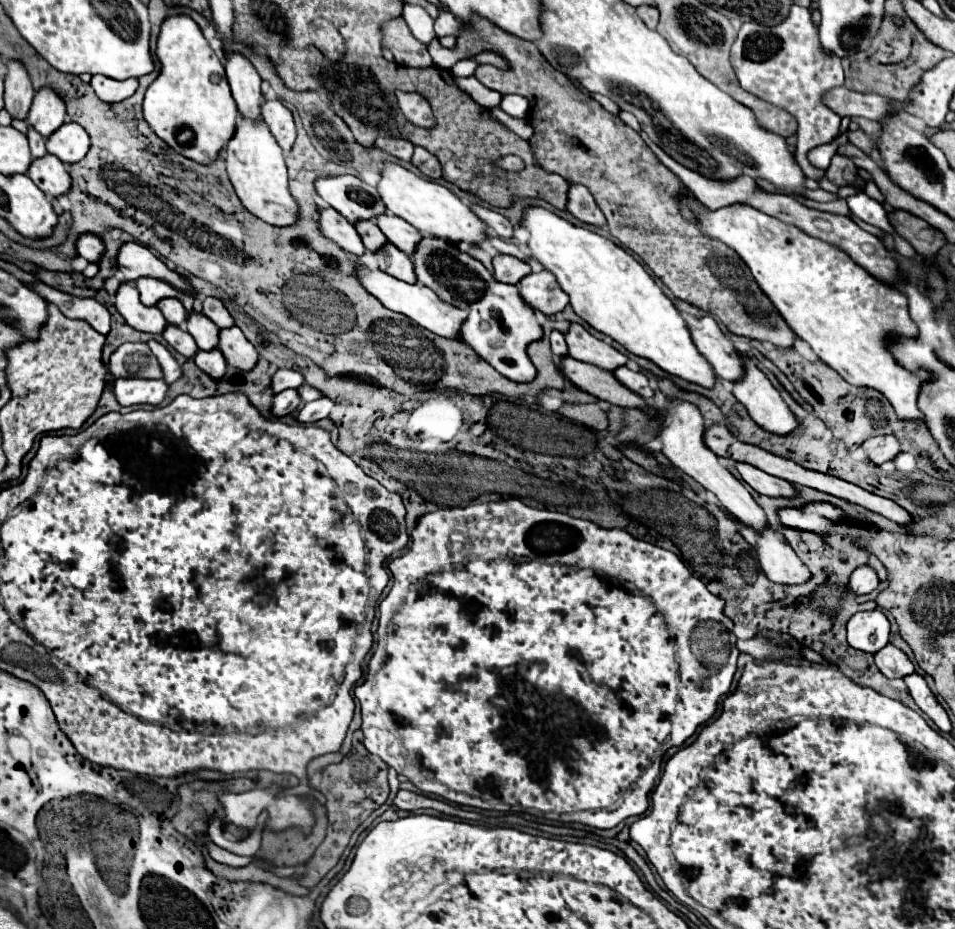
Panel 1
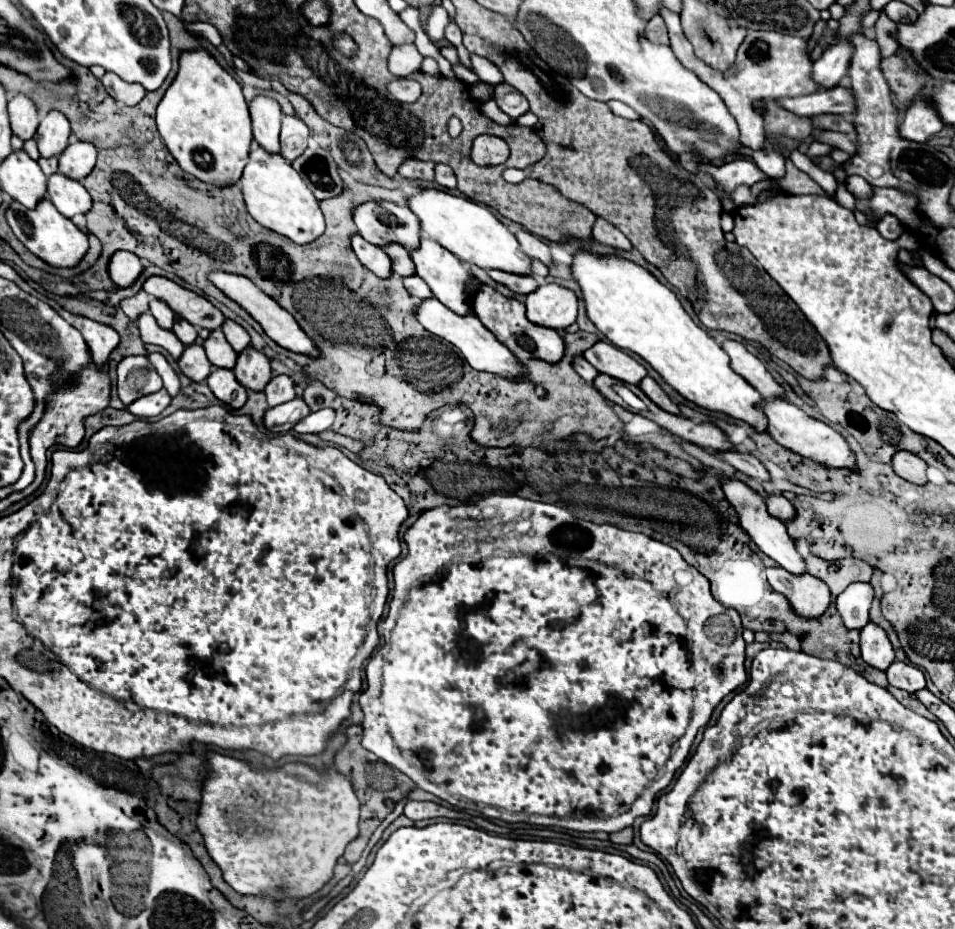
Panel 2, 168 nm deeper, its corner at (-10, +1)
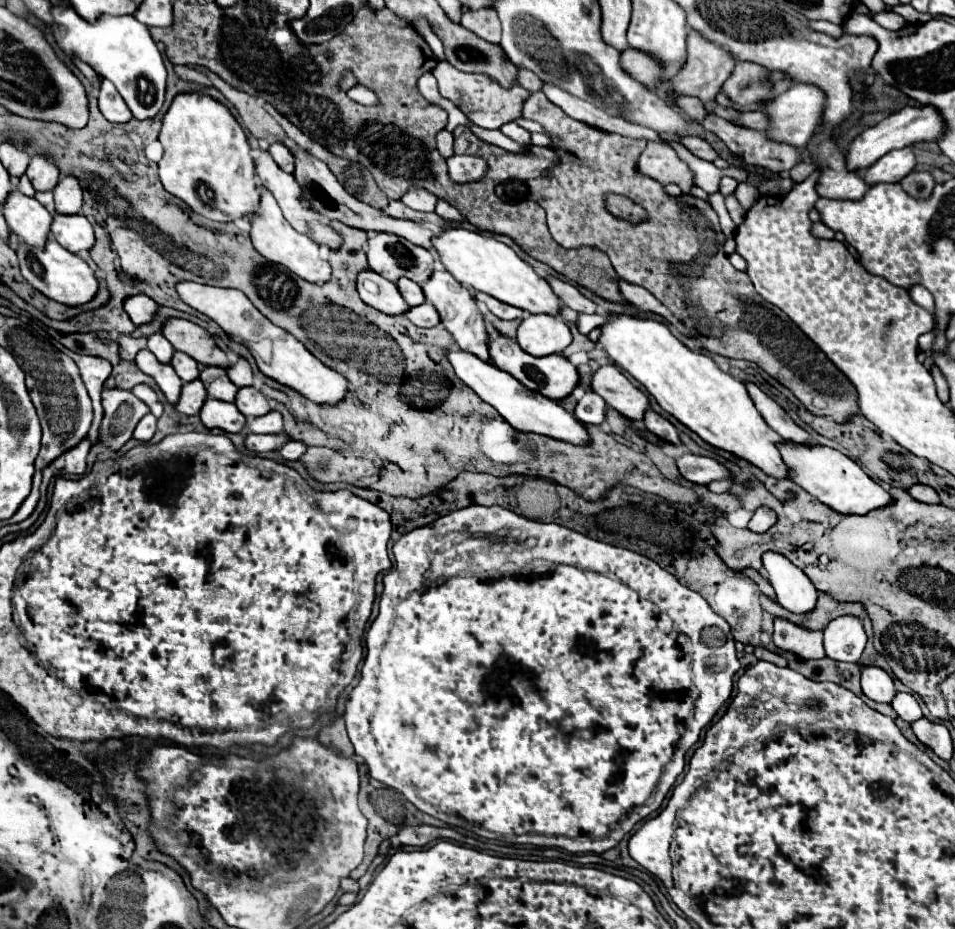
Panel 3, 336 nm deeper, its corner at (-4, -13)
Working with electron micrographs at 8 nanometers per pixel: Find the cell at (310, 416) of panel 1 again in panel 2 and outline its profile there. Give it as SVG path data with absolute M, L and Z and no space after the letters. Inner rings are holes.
M321 409L321 411L309 413L305 419L301 419L293 427L293 431L297 431L297 433L321 433L333 425L333 419L335 419L333 409Z

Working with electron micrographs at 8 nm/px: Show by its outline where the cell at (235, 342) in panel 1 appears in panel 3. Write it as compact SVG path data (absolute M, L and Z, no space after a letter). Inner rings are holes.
M239 387L237 395L235 395L235 405L243 415L265 415L267 411L271 411L269 401L265 399L265 395L261 391L257 391L255 387Z

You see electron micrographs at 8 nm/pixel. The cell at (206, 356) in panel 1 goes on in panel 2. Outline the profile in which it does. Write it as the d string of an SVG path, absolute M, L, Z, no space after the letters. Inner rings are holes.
M213 369L213 373L207 377L207 385L213 391L213 395L227 403L233 409L241 409L247 401L247 389L237 383L233 377L233 371L229 369Z

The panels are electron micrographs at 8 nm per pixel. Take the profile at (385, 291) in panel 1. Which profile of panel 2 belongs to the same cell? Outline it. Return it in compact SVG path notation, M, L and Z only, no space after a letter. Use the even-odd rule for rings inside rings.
M427 299L427 301L421 301L419 305L419 311L417 311L417 319L419 323L433 335L449 341L451 345L455 345L465 361L475 369L475 371L487 371L487 373L493 373L493 375L499 375L503 379L521 379L521 377L527 377L527 369L521 365L521 361L503 345L495 339L495 335L483 327L483 323L475 317L475 315L457 315L457 313L451 313L451 309L447 309L443 303L439 303L437 299Z

